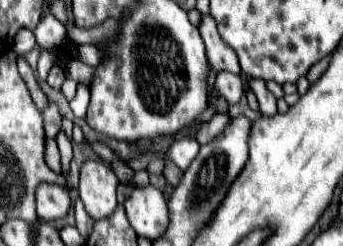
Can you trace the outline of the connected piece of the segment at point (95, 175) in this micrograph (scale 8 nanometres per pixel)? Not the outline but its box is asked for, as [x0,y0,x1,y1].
[79,159,119,221]

